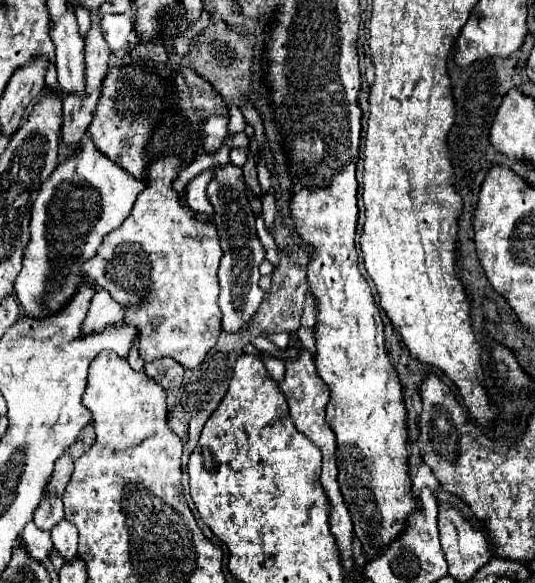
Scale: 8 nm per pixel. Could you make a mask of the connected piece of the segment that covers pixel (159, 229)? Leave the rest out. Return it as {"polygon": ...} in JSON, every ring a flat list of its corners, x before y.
{"polygon":[[178,155,160,157,160,159,156,159,156,161,148,167,146,189,138,195,132,213,128,215,128,219,126,219,118,229,114,229,110,235,106,235,106,239,104,239,102,245,98,247,98,253,96,253,92,259,88,259,88,261,82,265,80,271,82,271,82,275,90,275,90,279,94,279,102,289,106,289,106,291,112,295,112,299,124,303,124,307,126,307,126,319,124,319,124,321,128,321,130,325,134,325,134,327,140,329,138,351,140,351,142,361,148,363,148,361,156,361,156,359,162,359,162,357,172,357,172,359,176,359,184,369,198,369,200,363,204,361,206,353,216,345,218,335,220,335,220,331,222,331,222,313,218,306,220,286,218,277,216,277,216,273,218,273,218,263,220,263,220,259,222,259,222,247,220,247,220,243,218,243,218,235,216,235,214,225,196,221,196,219,194,219,194,211,186,205,186,201,178,201,178,193,172,189,172,181,174,181,174,177,180,173,180,169,182,169,182,159,180,159]]}

